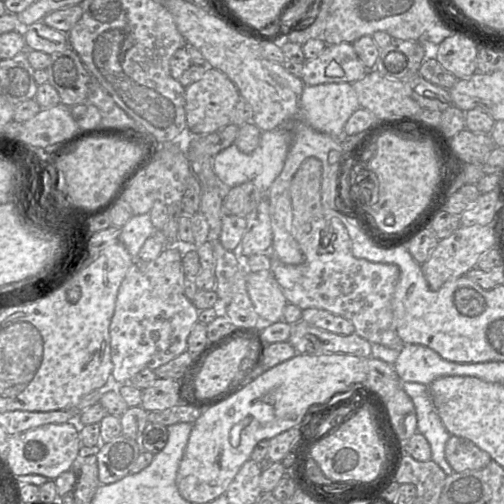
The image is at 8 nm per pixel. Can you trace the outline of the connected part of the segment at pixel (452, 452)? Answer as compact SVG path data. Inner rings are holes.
M450 435L445 445L445 458L454 472L477 470L487 466L492 458L471 441Z

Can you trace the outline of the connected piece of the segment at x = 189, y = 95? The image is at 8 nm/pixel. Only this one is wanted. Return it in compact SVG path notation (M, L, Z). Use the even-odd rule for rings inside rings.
M207 67L200 80L185 88L185 110L190 136L204 136L231 124L232 112L240 99L236 85L220 70Z

